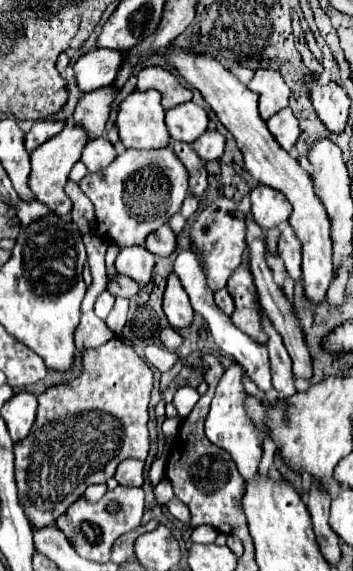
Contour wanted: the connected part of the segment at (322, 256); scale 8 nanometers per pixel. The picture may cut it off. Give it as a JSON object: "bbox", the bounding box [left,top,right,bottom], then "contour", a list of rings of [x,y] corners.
{"bbox":[160,50,334,306],"contour":[[[160,50],[166,56],[166,62],[196,90],[202,92],[204,100],[210,104],[218,120],[234,134],[238,148],[244,154],[244,164],[256,182],[262,182],[274,190],[280,190],[286,200],[292,204],[290,224],[302,242],[302,282],[304,296],[310,304],[318,306],[326,300],[326,290],[330,286],[334,268],[332,268],[332,240],[330,240],[330,222],[326,208],[314,192],[312,178],[302,170],[298,160],[294,160],[286,150],[282,150],[274,138],[268,134],[266,122],[258,114],[258,94],[254,94],[246,84],[242,84],[228,68],[224,68],[214,56],[188,52],[188,50]]]}

